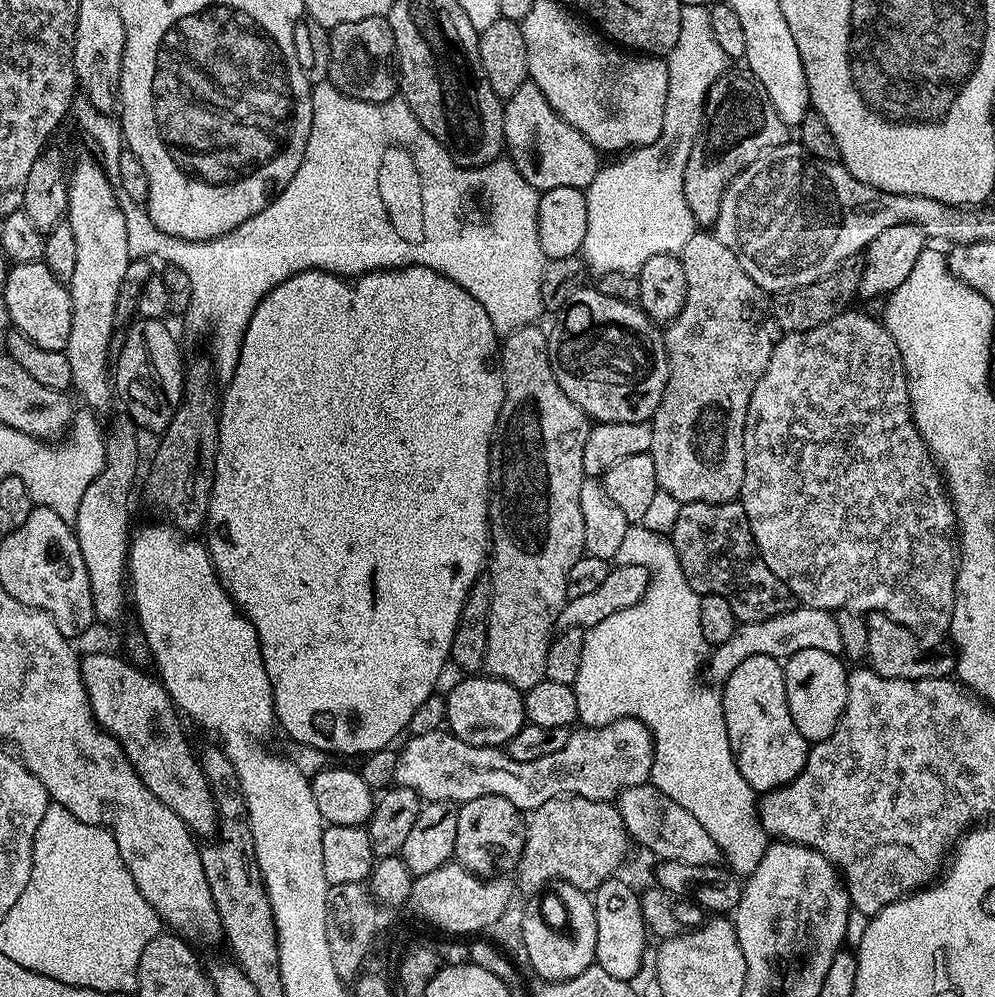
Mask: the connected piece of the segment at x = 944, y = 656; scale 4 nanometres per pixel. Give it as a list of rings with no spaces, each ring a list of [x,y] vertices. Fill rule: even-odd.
[[[869,612],[866,616],[867,667],[886,678],[899,680],[942,680],[951,677],[956,670],[956,658],[951,651],[936,652],[935,647],[921,644],[914,633],[906,630],[894,618],[884,612]]]

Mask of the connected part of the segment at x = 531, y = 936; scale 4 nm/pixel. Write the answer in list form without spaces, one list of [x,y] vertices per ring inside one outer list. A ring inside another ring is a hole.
[[[568,881],[552,882],[551,890],[552,908],[557,912],[557,916],[547,916],[538,902],[539,899],[529,899],[529,904],[520,916],[520,940],[524,943],[529,966],[540,975],[541,981],[572,980],[582,974],[582,970],[593,967],[596,959],[596,907],[592,905],[592,896],[589,893]]]

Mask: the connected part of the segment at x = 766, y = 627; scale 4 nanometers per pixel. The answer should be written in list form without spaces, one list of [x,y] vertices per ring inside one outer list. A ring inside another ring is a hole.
[[[794,606],[786,614],[778,614],[762,622],[740,624],[734,630],[730,642],[715,645],[711,649],[706,660],[706,676],[709,676],[709,681],[723,682],[730,678],[730,674],[734,674],[734,670],[738,670],[738,666],[742,666],[742,662],[746,662],[746,658],[787,658],[798,654],[798,650],[826,650],[826,654],[841,655],[842,637],[836,617],[829,609]]]

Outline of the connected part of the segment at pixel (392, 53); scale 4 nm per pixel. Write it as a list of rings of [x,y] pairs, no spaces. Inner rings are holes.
[[[383,16],[342,22],[328,33],[330,62],[328,80],[342,93],[362,102],[381,104],[393,99],[400,86],[400,66],[396,63],[396,39],[390,22]]]

